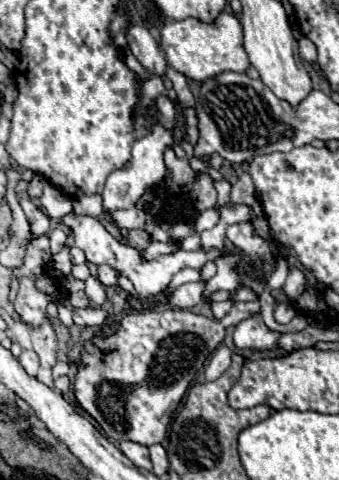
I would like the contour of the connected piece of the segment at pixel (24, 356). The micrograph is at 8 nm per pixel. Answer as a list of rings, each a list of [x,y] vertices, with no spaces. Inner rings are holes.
[[[22,350],[18,362],[22,364],[22,368],[30,374],[30,376],[36,376],[38,368],[40,368],[38,354],[32,352],[32,350]]]

